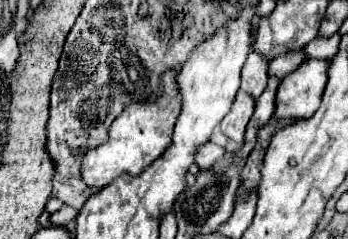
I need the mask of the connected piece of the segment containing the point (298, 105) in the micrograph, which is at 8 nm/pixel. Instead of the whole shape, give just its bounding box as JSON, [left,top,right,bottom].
[276,59,328,119]

